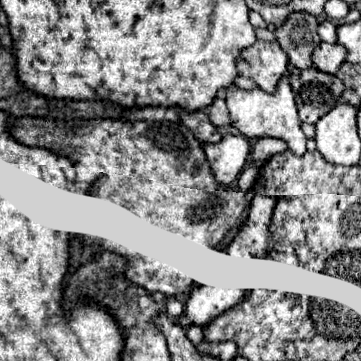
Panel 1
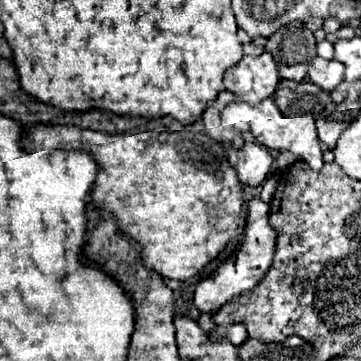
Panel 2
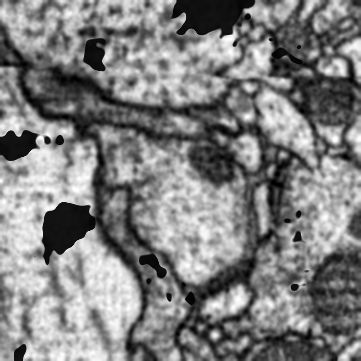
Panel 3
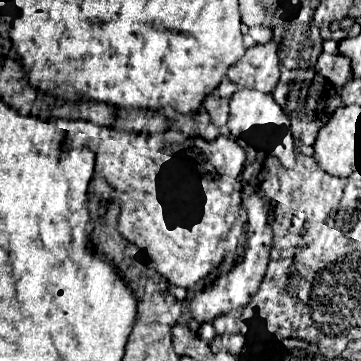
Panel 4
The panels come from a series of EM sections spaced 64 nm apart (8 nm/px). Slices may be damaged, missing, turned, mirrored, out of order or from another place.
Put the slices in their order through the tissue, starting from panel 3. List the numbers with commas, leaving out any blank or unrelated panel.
3, 4, 2, 1

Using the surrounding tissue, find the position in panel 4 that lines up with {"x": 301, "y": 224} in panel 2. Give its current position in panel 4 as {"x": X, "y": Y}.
{"x": 297, "y": 228}

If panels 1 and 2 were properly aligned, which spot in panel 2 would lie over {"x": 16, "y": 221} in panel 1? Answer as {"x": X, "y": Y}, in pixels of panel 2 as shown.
{"x": 26, "y": 198}

